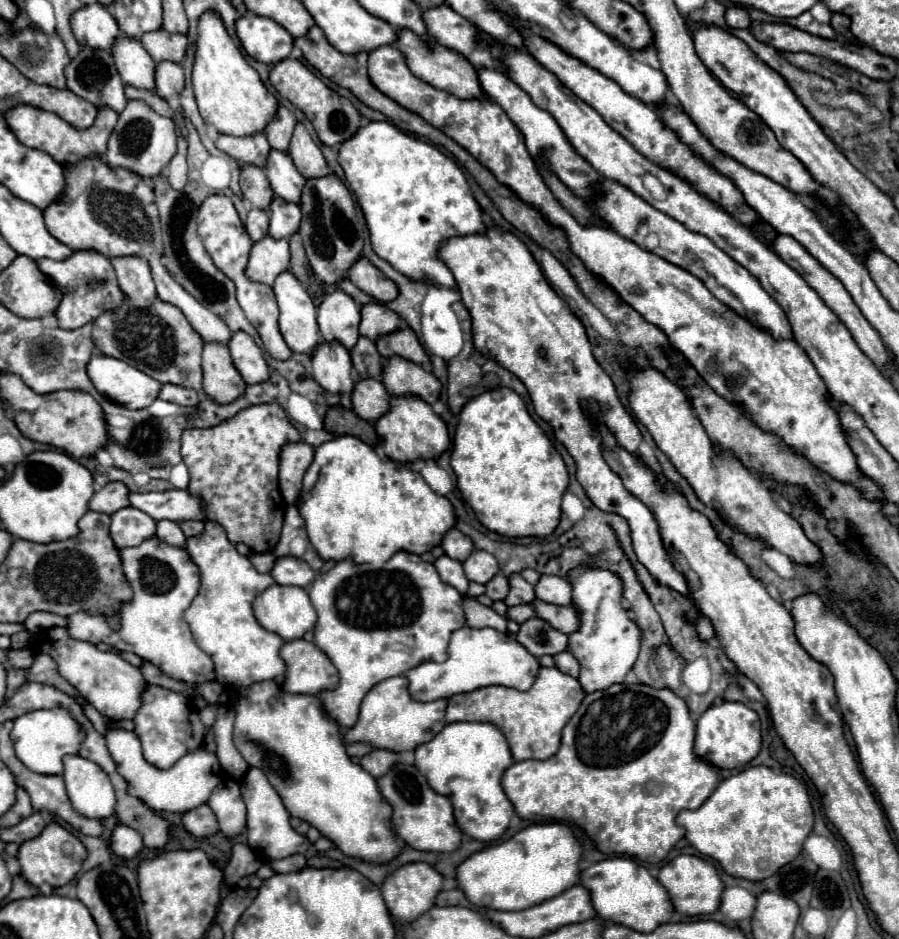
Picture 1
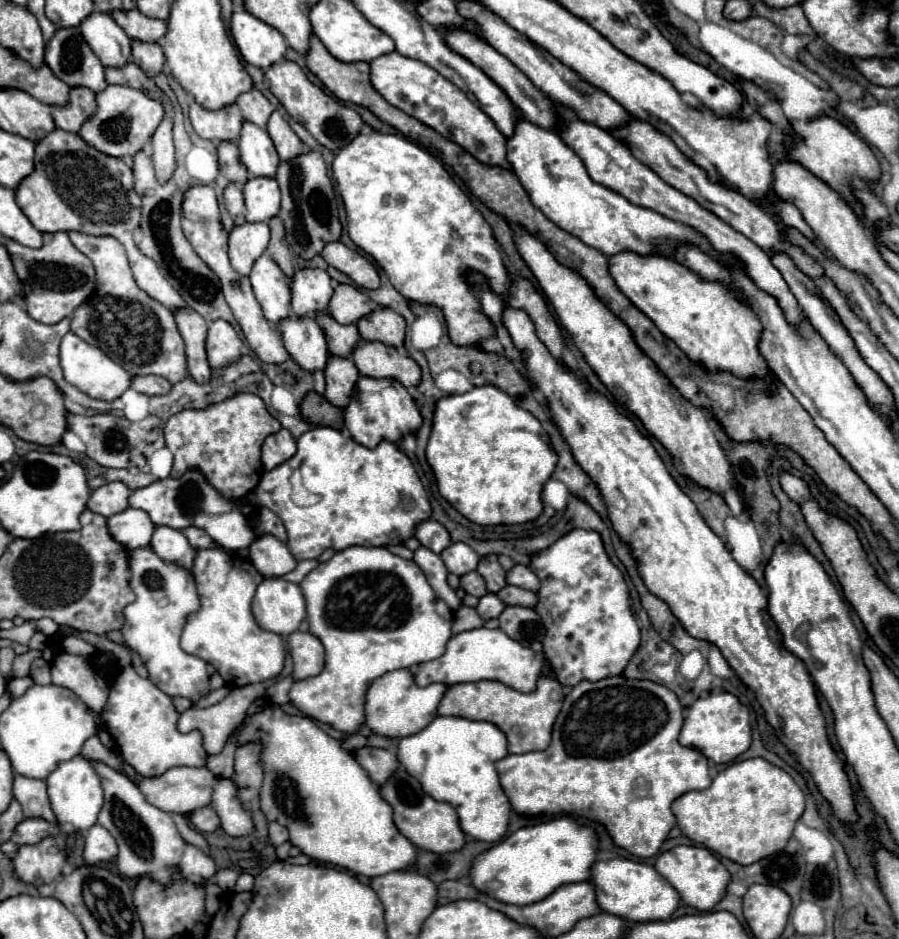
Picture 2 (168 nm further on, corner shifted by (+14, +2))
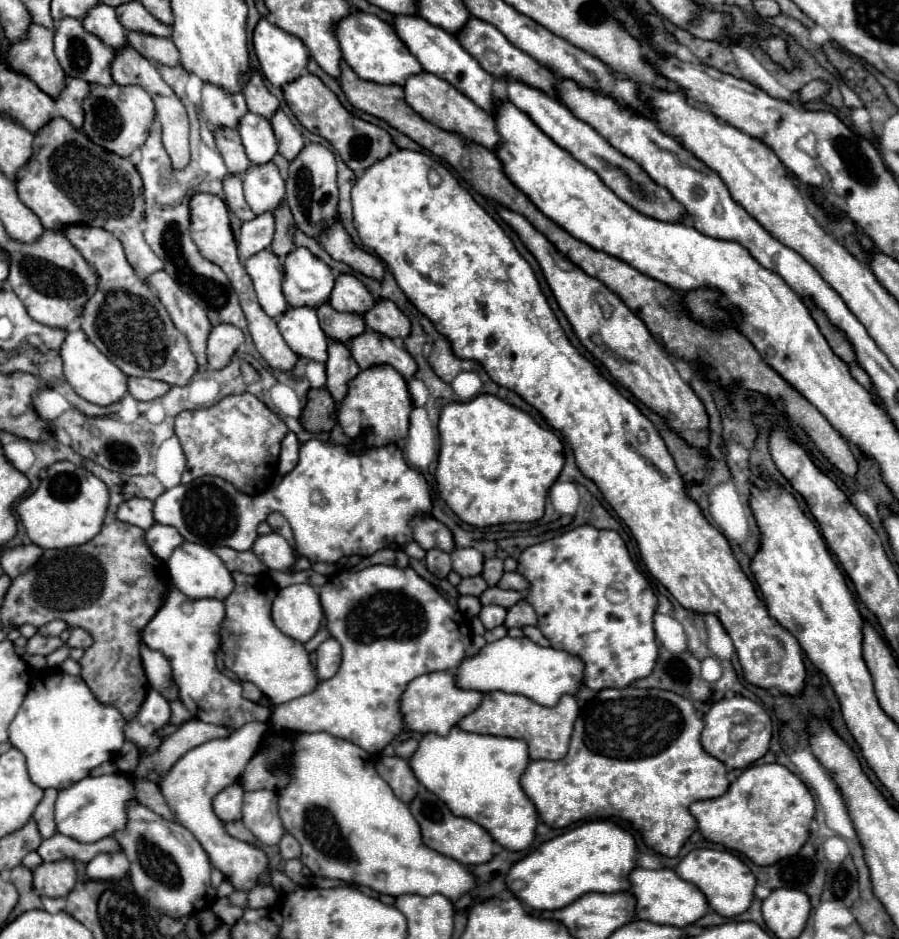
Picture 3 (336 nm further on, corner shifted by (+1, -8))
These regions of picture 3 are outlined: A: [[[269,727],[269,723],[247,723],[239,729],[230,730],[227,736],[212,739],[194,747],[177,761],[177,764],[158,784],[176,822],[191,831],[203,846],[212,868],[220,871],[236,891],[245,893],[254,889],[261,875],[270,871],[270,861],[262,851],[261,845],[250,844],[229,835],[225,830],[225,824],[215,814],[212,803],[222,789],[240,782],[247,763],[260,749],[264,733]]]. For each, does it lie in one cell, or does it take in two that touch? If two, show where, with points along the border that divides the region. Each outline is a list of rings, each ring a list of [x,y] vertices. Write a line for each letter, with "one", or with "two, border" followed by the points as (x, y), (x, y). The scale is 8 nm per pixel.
A: one

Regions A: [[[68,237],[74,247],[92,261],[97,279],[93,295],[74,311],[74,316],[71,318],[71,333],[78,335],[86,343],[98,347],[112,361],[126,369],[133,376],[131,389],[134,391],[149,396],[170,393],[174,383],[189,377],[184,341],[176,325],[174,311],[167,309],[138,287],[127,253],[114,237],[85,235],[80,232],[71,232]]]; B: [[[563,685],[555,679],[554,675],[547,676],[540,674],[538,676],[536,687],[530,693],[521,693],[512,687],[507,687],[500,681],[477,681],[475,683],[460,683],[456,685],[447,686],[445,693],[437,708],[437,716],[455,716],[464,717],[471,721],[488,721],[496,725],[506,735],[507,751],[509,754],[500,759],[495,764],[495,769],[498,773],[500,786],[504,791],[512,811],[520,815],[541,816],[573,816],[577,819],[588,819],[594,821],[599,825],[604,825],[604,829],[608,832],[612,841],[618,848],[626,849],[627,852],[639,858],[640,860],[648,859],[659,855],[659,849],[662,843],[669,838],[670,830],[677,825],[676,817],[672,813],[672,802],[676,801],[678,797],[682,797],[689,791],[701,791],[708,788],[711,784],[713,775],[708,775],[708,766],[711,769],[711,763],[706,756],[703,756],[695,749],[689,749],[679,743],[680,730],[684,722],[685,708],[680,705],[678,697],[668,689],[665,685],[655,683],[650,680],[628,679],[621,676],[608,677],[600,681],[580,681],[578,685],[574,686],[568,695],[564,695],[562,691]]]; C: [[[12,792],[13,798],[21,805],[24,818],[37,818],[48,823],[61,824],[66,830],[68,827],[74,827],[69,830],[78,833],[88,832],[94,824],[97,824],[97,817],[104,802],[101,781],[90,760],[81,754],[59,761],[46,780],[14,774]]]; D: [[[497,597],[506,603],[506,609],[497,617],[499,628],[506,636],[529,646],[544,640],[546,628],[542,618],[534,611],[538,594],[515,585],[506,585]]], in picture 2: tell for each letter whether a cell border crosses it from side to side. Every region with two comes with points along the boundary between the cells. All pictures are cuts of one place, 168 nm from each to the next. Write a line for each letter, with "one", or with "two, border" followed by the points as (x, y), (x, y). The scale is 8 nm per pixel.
A: two, border (133, 377), (136, 375), (158, 374), (172, 384)
B: two, border (565, 695), (561, 707), (555, 716), (550, 741), (547, 746), (538, 751), (509, 754)
C: two, border (45, 780), (47, 797), (59, 823)
D: two, border (506, 606), (512, 604), (527, 606), (533, 609)

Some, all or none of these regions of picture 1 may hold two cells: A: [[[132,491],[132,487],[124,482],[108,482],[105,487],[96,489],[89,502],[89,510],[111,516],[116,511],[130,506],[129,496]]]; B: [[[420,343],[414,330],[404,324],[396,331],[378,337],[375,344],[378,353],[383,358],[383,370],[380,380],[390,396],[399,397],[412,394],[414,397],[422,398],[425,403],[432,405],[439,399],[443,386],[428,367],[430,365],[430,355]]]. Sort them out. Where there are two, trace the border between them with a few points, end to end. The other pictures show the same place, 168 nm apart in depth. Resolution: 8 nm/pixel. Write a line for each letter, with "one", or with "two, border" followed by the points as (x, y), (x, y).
A: one
B: two, border (383, 360), (397, 354), (420, 365), (425, 364), (427, 366)

